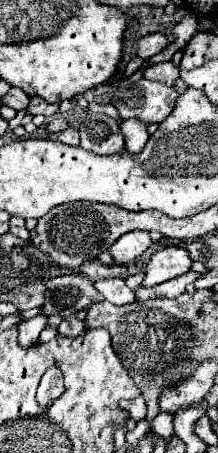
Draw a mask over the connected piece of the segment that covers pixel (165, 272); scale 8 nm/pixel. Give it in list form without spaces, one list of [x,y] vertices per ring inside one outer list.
[[[169,245],[169,247],[157,251],[155,255],[151,255],[151,259],[147,261],[145,279],[141,285],[153,287],[153,285],[165,283],[173,277],[179,277],[179,275],[187,273],[189,269],[191,269],[191,257],[189,257],[187,249]]]

